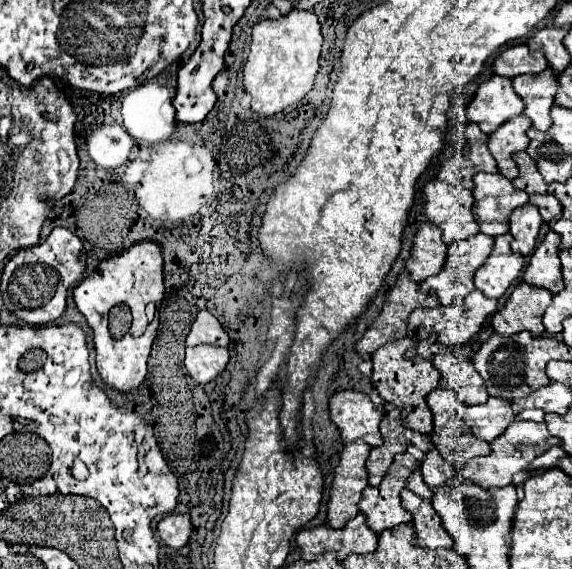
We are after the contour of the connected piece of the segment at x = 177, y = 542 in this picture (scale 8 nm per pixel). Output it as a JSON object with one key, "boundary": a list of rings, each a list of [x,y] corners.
{"boundary":[[[167,514],[157,524],[159,538],[173,550],[179,550],[187,544],[191,536],[189,514]]]}

